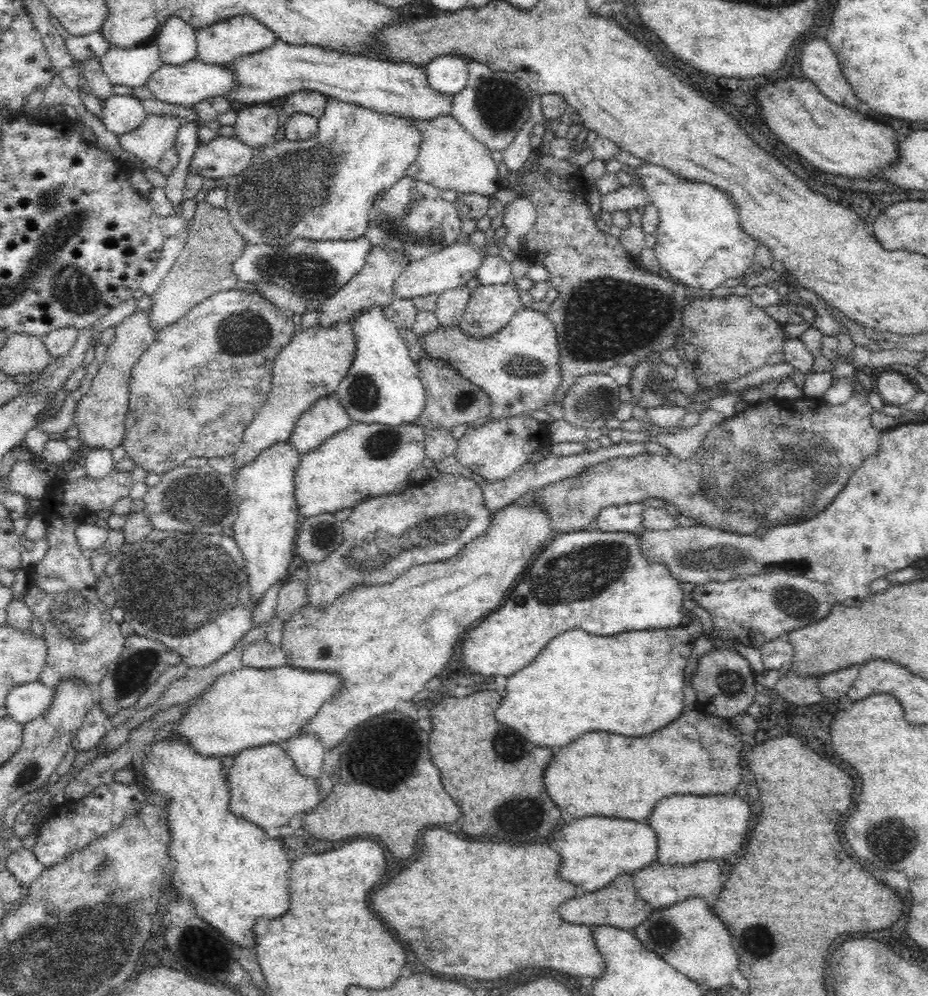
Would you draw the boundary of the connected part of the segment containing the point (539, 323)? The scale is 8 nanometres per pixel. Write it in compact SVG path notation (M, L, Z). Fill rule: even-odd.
M530 307L520 309L501 331L491 337L468 337L460 331L459 325L450 325L438 326L422 341L424 344L421 346L428 356L446 361L464 379L482 388L492 402L491 419L545 410L562 384L561 350L556 327L546 312Z

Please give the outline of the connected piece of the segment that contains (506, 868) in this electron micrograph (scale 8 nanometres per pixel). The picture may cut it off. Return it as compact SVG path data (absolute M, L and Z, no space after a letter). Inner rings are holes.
M430 828L424 832L424 848L416 862L376 890L370 896L370 902L372 910L396 930L400 940L414 950L418 960L438 974L494 980L524 966L546 966L572 976L598 978L604 972L604 962L592 940L592 930L588 926L566 924L558 916L558 906L576 896L574 884L556 878L558 868L560 856L546 844L512 846L476 840L468 842L446 830Z

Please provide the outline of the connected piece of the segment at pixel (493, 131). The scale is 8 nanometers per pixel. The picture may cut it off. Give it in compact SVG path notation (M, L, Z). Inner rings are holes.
M469 60L469 75L462 92L454 95L452 117L486 149L503 151L531 118L533 91L529 84L508 71L494 71L487 64Z

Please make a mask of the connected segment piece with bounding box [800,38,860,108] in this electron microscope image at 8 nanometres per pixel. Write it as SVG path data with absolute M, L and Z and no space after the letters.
M810 40L800 56L800 68L804 76L819 88L820 92L834 100L836 104L846 104L848 108L858 108L860 100L854 96L850 84L846 82L836 54L830 50L826 40Z

